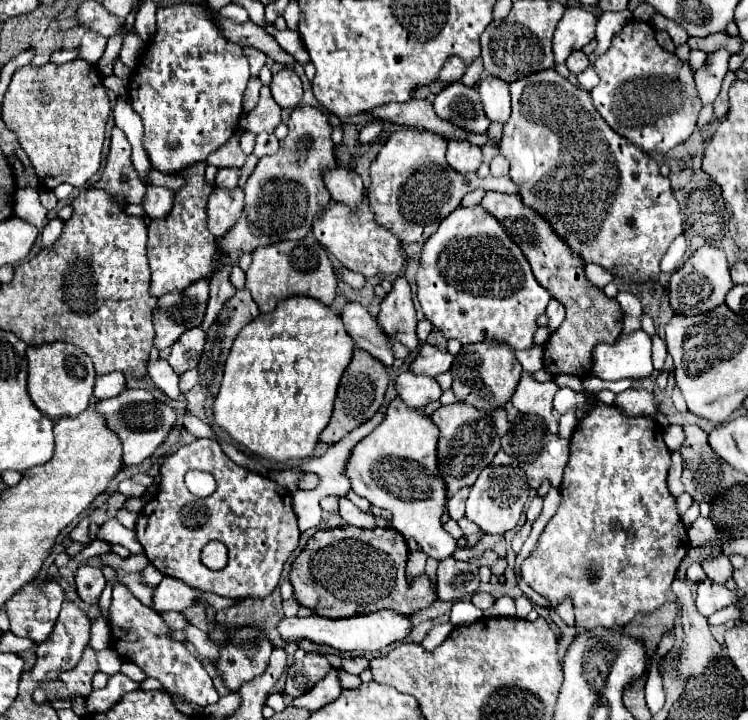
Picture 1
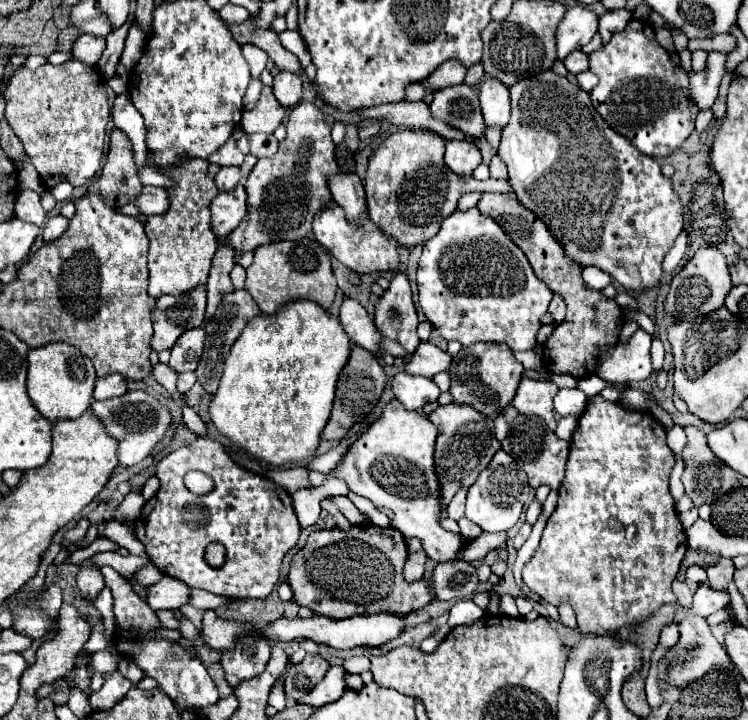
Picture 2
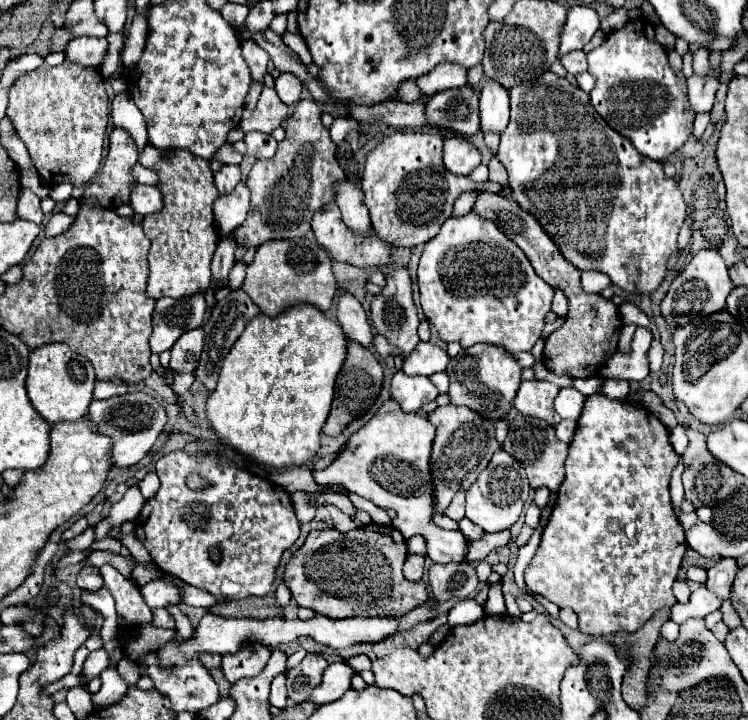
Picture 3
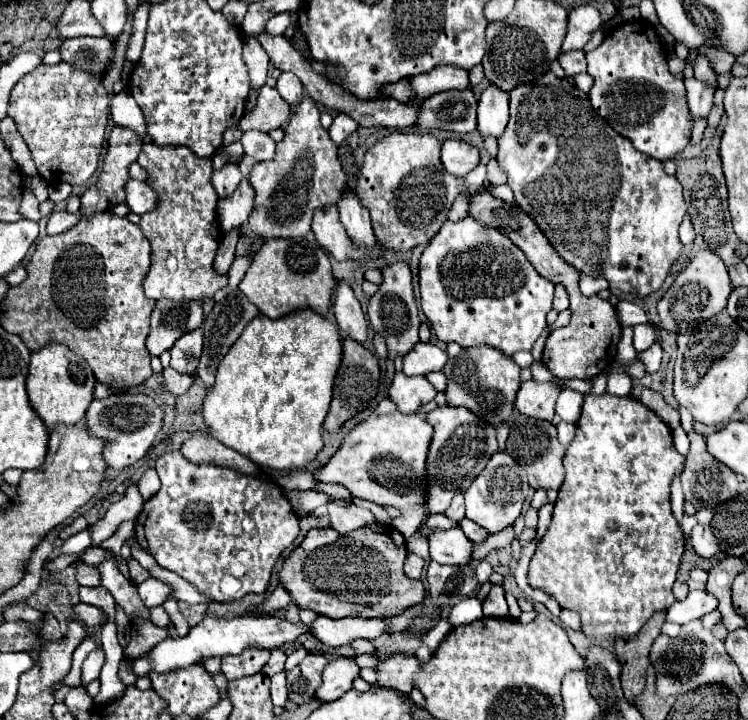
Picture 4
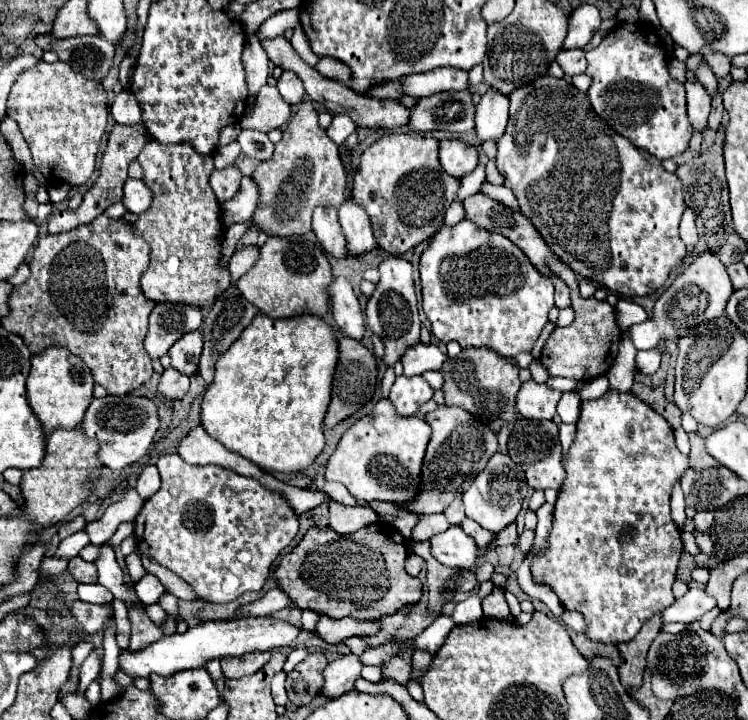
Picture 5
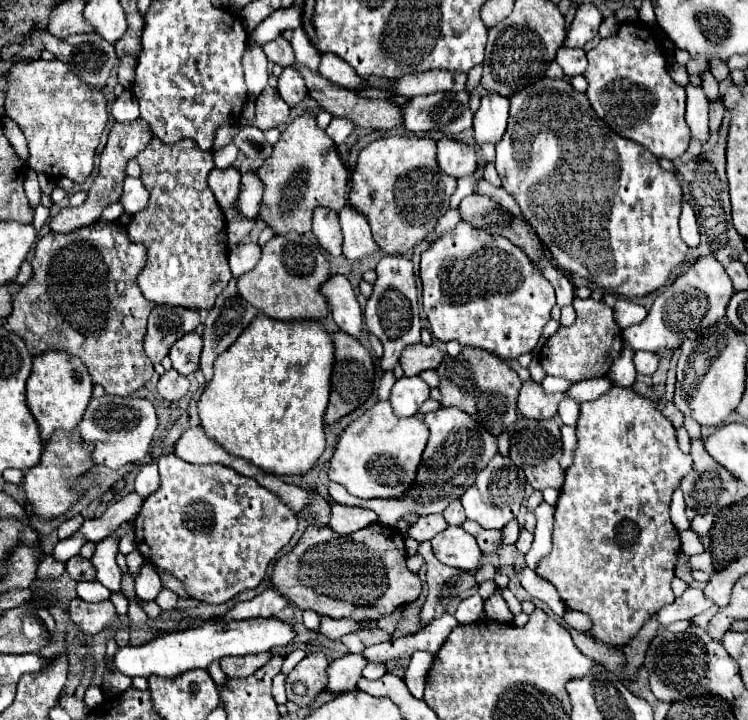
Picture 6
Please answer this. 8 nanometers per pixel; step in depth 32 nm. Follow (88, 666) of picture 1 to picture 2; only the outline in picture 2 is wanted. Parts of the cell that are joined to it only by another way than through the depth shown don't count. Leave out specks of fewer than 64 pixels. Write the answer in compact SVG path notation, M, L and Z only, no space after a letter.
M88 656L84 658L84 662L82 662L80 668L68 672L64 678L72 678L76 688L80 688L80 690L84 690L84 692L90 694L90 674L88 674L88 670L86 670L86 662L88 662Z

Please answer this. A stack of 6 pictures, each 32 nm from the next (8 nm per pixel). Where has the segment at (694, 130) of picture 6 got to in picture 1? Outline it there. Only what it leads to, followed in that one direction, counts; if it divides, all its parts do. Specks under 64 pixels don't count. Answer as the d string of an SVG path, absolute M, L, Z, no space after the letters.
M728 50L710 52L706 66L694 72L694 84L696 84L696 92L698 92L702 106L714 104L722 86L722 78L728 72L728 58L730 58Z

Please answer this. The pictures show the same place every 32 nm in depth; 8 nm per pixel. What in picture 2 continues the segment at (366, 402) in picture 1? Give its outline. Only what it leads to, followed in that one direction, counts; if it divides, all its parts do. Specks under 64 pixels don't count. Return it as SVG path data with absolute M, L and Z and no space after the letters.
M352 344L350 358L348 358L348 362L346 362L346 366L344 366L340 378L338 378L334 408L332 408L328 424L322 430L322 436L328 438L328 440L342 438L352 424L364 420L370 414L370 410L376 406L376 402L380 400L384 384L386 384L386 374L384 374L382 364L378 362L378 358L372 352L368 352L368 350Z

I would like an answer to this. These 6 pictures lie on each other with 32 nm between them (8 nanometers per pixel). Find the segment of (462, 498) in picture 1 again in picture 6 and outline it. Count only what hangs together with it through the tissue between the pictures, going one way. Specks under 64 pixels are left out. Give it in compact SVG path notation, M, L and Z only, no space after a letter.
M454 500L444 512L442 512L442 516L446 518L446 522L448 524L464 524L464 520L466 520L466 516L464 516L464 508L462 508L462 504L460 504L460 500Z

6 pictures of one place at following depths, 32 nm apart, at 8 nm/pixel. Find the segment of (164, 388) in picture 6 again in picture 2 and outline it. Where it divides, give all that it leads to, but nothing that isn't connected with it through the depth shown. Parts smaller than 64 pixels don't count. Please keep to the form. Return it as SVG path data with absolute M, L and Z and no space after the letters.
M186 372L186 374L178 374L178 392L180 394L186 394L192 384L196 382L196 374L194 372Z

